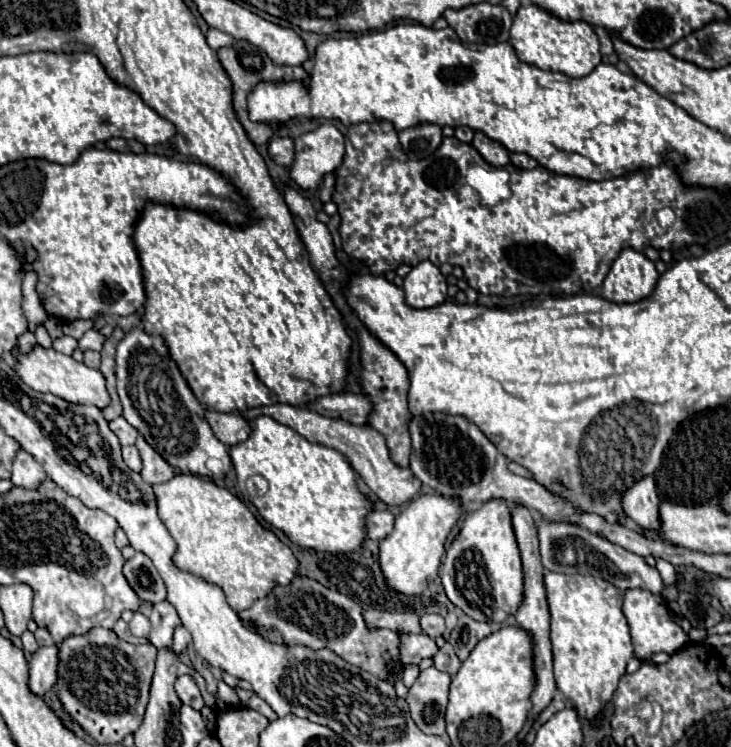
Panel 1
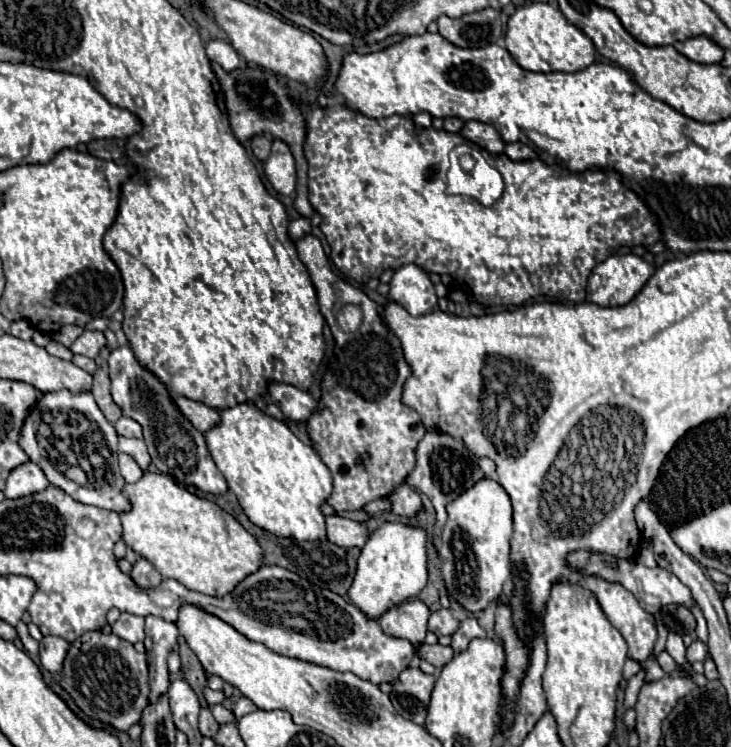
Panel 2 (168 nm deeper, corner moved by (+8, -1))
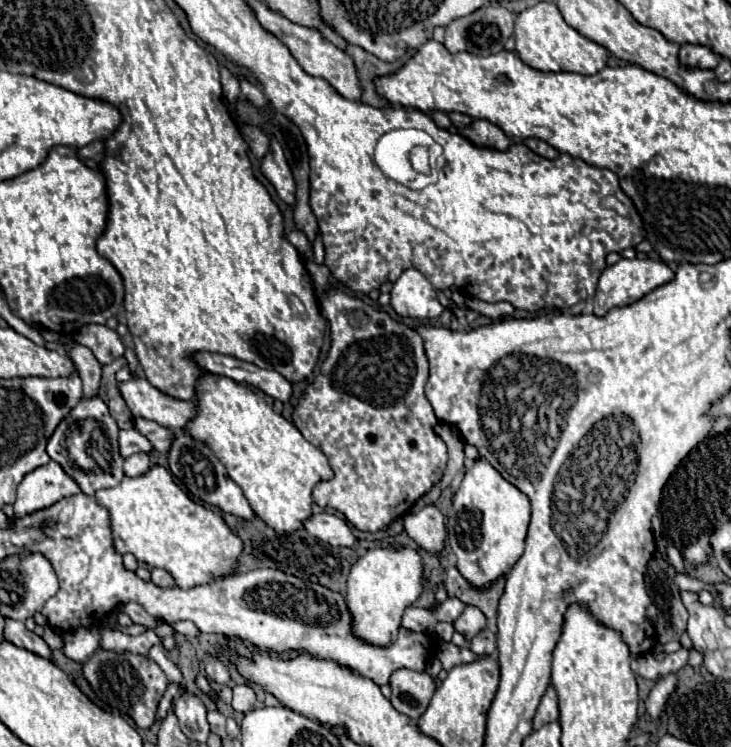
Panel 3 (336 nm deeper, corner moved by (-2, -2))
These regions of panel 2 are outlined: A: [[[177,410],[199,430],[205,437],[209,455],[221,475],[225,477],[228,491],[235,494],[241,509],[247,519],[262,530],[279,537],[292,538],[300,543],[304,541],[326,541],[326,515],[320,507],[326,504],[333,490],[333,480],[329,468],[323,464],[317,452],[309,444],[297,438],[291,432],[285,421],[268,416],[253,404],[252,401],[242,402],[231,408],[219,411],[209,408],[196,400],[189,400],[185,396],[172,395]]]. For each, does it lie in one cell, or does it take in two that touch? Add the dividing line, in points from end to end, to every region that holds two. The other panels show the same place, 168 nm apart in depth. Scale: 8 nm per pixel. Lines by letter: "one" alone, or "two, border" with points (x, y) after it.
A: two, border (218, 411), (218, 421), (203, 433)

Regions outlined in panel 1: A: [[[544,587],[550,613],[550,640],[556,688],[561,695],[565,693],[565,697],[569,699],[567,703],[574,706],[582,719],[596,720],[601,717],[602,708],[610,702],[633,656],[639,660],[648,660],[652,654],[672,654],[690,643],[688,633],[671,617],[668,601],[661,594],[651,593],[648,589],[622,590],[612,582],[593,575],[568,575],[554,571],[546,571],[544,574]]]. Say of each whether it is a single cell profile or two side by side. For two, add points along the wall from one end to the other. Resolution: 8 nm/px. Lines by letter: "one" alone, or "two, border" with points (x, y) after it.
A: two, border (625, 590), (622, 600), (622, 612), (628, 624), (634, 655)

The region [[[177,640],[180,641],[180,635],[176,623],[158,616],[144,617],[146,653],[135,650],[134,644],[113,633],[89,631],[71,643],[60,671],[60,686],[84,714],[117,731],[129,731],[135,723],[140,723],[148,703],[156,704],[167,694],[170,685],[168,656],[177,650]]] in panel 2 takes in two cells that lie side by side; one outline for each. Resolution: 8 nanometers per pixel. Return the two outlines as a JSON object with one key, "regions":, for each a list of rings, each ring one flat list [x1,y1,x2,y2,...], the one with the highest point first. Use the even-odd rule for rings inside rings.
{"regions":[[[158,616,144,617,144,645,146,657,148,661,148,676,149,676,149,703,156,704,161,697,167,694,170,685,170,673,168,671,168,656,172,651,177,650,177,640,180,641,179,629,176,623,167,622]],[[89,631,71,643,60,671,60,686,70,694,78,708,117,731,129,731,135,723,140,723,149,703,146,653,135,650,133,646,113,633]]]}

